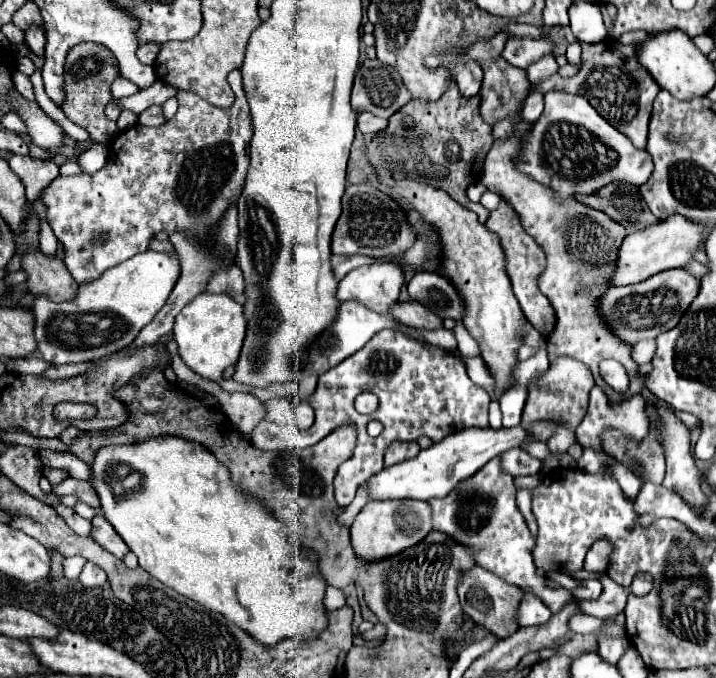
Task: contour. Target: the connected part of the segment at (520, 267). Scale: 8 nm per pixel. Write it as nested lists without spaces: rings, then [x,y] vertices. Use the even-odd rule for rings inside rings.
[[[501,199],[499,207],[495,211],[489,213],[489,219],[485,223],[489,227],[489,231],[495,231],[499,235],[499,241],[503,245],[503,251],[505,251],[505,259],[507,259],[507,273],[509,273],[509,279],[511,279],[511,285],[513,285],[513,291],[515,291],[515,297],[519,299],[521,303],[521,309],[527,317],[527,321],[539,329],[539,331],[545,331],[549,327],[553,327],[553,321],[555,321],[555,313],[553,313],[553,307],[549,303],[549,299],[539,291],[537,287],[537,279],[541,277],[541,273],[545,271],[545,251],[541,251],[541,245],[529,237],[523,227],[519,227],[519,217],[515,213],[515,209],[511,207],[511,203],[507,199]]]

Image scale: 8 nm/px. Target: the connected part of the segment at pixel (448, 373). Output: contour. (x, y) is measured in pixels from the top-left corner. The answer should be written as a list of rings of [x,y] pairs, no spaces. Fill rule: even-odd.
[[[383,329],[373,335],[373,339],[357,351],[357,355],[351,355],[331,371],[325,371],[325,375],[319,377],[315,393],[305,401],[315,411],[315,423],[309,429],[297,429],[287,423],[285,413],[277,409],[277,405],[289,403],[287,399],[267,401],[267,417],[251,433],[253,445],[265,451],[303,449],[319,443],[335,427],[355,423],[359,429],[359,443],[353,457],[339,467],[335,477],[337,505],[347,507],[353,501],[357,487],[383,469],[383,453],[391,441],[417,441],[419,437],[429,437],[433,443],[439,443],[453,431],[465,427],[487,427],[491,397],[483,387],[469,379],[465,365],[457,355],[447,353],[441,347],[425,347],[399,331]],[[363,391],[379,397],[379,407],[371,415],[361,415],[353,409],[355,397]],[[373,419],[381,421],[385,427],[375,439],[367,435],[367,423]]]

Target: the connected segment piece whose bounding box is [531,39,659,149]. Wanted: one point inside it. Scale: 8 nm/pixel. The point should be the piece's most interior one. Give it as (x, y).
(612, 80)

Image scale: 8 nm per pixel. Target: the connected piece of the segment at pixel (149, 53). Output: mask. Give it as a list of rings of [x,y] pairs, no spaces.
[[[147,43],[147,45],[139,47],[137,57],[139,57],[141,63],[145,63],[145,65],[153,65],[157,53],[159,53],[159,45],[157,45],[157,43]]]

